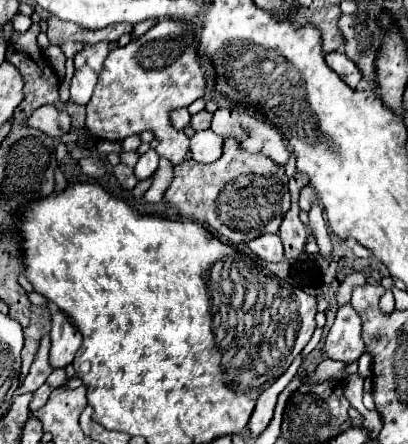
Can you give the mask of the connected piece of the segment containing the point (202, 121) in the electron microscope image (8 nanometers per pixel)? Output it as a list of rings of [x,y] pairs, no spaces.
[[[205,110],[191,116],[190,125],[195,131],[206,130],[210,128],[212,113]]]

